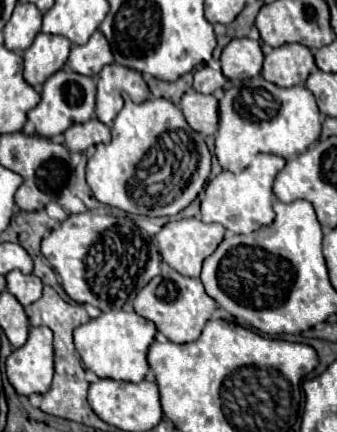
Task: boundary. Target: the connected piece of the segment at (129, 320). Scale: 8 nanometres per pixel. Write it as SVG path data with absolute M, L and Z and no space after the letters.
M123 304L121 310L103 312L99 318L93 318L87 324L79 326L73 338L83 366L95 372L99 378L141 382L149 372L147 350L153 344L155 334L157 328L153 322L137 316L130 305Z

